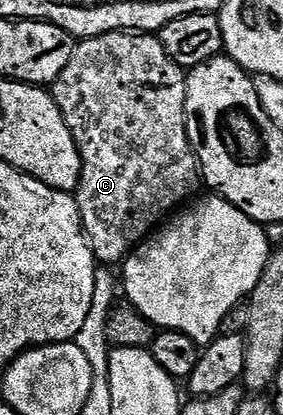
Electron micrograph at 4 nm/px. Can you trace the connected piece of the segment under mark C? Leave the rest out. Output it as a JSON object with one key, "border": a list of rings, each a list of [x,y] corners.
{"border":[[[116,30],[110,34],[80,39],[74,45],[71,60],[67,60],[67,68],[63,68],[63,72],[59,72],[59,76],[51,84],[55,104],[67,124],[67,128],[71,128],[71,136],[81,153],[81,184],[75,191],[75,197],[81,213],[81,223],[85,227],[85,236],[89,239],[89,245],[93,247],[93,254],[97,257],[98,263],[114,264],[113,262],[117,261],[120,263],[130,251],[140,246],[150,234],[154,233],[178,207],[188,203],[194,197],[192,194],[196,192],[197,185],[199,187],[202,185],[201,167],[197,154],[193,151],[193,145],[189,143],[185,127],[186,77],[186,71],[179,64],[175,64],[175,60],[171,60],[171,56],[167,56],[167,48],[163,48],[160,37],[149,32]]]}

